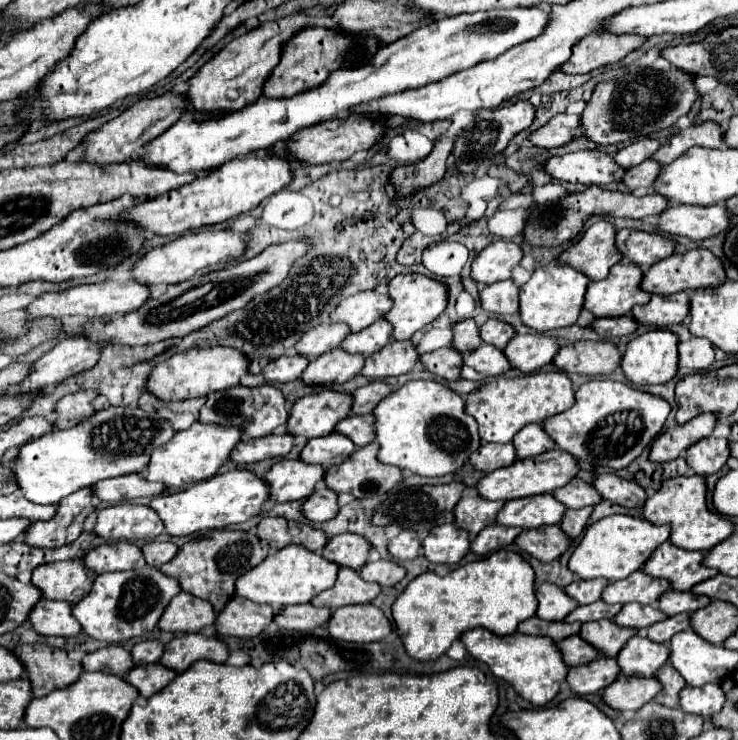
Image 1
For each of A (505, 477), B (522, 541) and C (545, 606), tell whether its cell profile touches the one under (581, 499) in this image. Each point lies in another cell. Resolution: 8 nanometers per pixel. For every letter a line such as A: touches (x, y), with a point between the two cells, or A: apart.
A: touches (562, 485)
B: apart
C: apart

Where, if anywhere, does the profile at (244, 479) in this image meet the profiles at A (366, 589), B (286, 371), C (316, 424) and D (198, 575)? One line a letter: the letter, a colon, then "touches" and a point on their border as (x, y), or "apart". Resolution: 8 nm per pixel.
A: apart
B: apart
C: apart
D: touches (211, 529)

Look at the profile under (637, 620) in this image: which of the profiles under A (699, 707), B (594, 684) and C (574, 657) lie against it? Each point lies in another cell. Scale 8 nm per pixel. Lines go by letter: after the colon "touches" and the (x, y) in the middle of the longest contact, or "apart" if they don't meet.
A: apart
B: apart
C: apart

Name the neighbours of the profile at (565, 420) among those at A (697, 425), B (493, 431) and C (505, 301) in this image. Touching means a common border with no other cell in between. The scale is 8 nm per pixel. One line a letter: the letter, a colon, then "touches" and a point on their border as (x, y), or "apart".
A: touches (654, 438)
B: touches (563, 410)
C: apart

